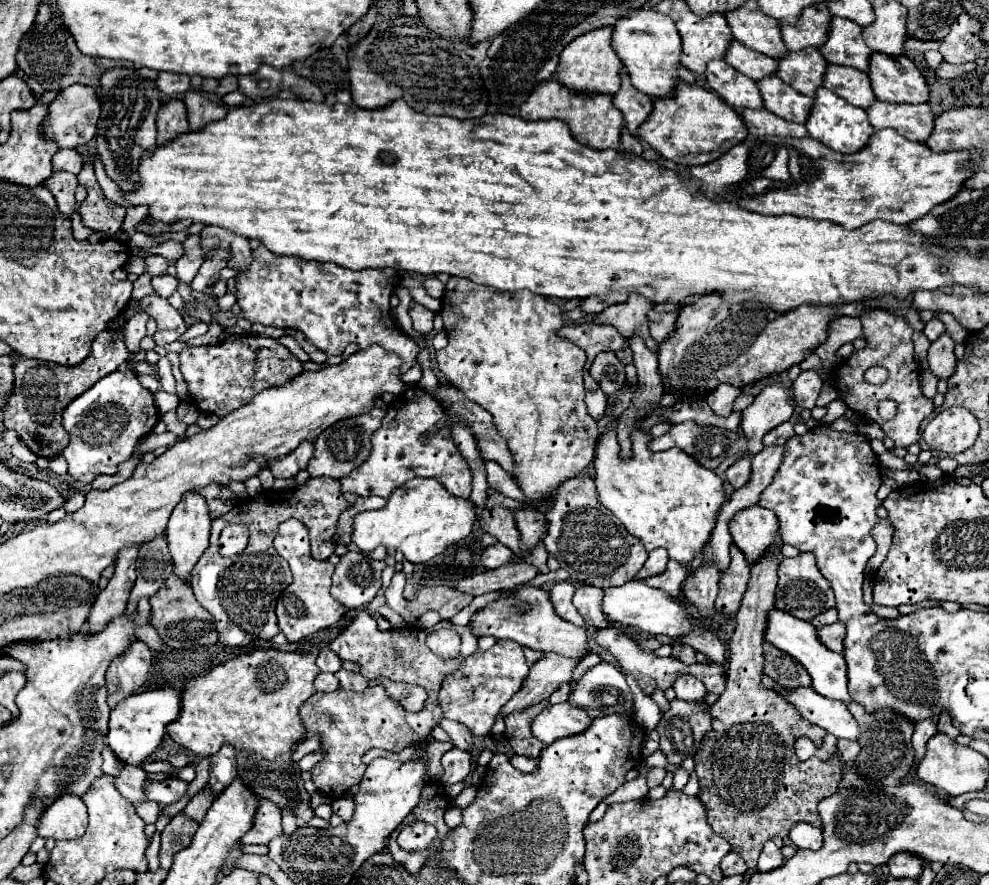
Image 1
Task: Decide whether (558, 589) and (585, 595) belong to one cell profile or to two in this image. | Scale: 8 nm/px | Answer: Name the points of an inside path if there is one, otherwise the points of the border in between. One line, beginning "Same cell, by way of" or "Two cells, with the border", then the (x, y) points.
Two cells, with the border (576, 584), (576, 591), (572, 602), (580, 616), (584, 619), (585, 625)

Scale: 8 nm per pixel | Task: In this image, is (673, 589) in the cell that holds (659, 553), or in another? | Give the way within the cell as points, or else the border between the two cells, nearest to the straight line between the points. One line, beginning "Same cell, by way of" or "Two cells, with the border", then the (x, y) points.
Two cells, with the border (644, 581), (648, 578), (651, 578), (652, 576), (658, 576), (658, 574), (662, 574), (662, 572), (665, 572), (669, 560)

